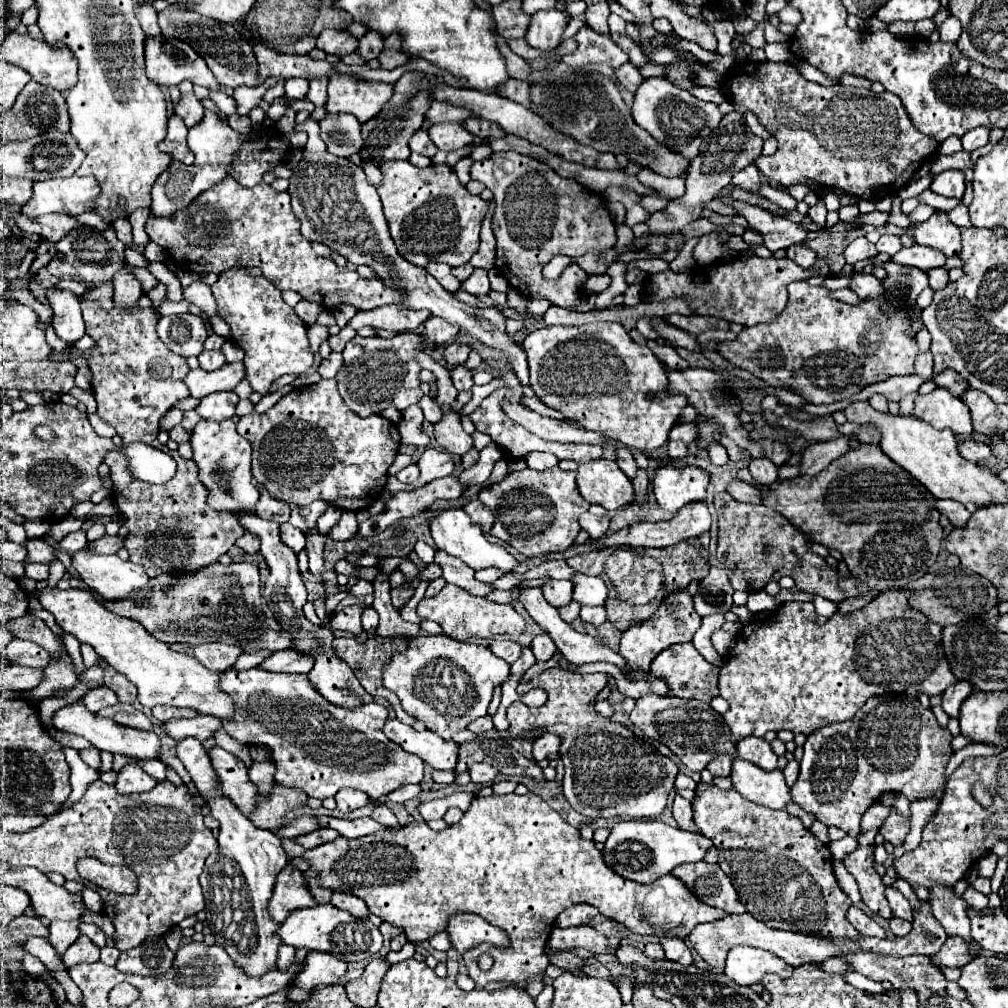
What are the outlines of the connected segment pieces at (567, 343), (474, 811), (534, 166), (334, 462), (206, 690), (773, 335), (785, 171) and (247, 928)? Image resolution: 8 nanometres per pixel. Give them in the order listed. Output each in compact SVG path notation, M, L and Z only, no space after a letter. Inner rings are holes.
M600 321L600 323L586 323L580 327L560 327L560 325L542 327L532 331L522 347L528 355L530 387L546 407L558 409L568 421L574 421L588 431L602 433L608 439L614 439L630 449L652 453L654 449L664 445L680 411L688 405L684 395L670 395L666 391L668 377L664 365L646 345L634 343L620 323ZM648 393L654 393L654 399L646 399Z
M510 793L488 797L476 795L470 807L464 811L462 821L452 827L446 827L444 831L432 831L426 823L410 823L406 827L400 827L398 831L378 831L358 839L338 837L330 843L306 851L304 857L310 861L312 867L320 869L318 881L322 887L360 897L368 905L368 909L382 921L388 921L404 929L408 941L412 943L424 941L432 937L432 933L442 931L448 917L456 911L472 911L482 919L486 919L490 925L504 929L506 935L510 937L508 947L496 949L495 946L483 943L463 954L468 977L474 979L474 983L478 985L486 985L490 981L516 983L526 981L532 975L544 973L546 967L550 965L544 953L550 931L554 927L558 913L562 913L570 905L578 903L594 905L604 917L624 925L628 931L636 935L654 935L656 931L668 933L672 929L678 931L688 929L690 935L690 931L700 923L718 921L728 913L740 915L746 911L730 879L722 873L722 869L716 863L710 865L706 861L698 861L678 865L672 871L674 875L668 873L650 885L622 879L604 863L602 853L594 847L594 841L584 839L576 827L568 825L554 809L548 807L546 801L542 801L534 793L526 795ZM484 953L489 953L493 957L494 967L490 971L482 971L478 967L478 957Z
M498 151L492 153L492 157L474 163L470 177L482 181L494 193L496 207L492 231L498 243L496 267L502 271L502 275L520 293L524 291L528 299L546 299L552 305L572 309L582 295L582 283L588 279L588 275L578 267L578 263L570 263L558 279L546 279L542 275L542 267L556 255L576 259L592 249L604 251L615 246L616 224L608 211L606 197L588 191L572 179L560 177L546 163L516 151ZM522 197L532 201L530 207L514 209L516 203L524 201Z
M322 379L316 385L292 389L266 413L250 413L240 417L236 431L246 437L252 445L252 475L262 483L270 495L288 505L310 505L312 501L326 501L344 511L362 511L370 507L384 491L388 479L388 467L400 447L400 433L396 425L380 415L366 419L352 413L338 389L334 379Z
M40 589L40 605L50 611L56 623L80 643L88 643L110 667L126 675L138 687L138 701L142 707L154 705L174 705L190 707L204 715L214 715L218 719L230 719L234 715L234 703L230 695L220 691L218 671L210 671L200 665L192 655L172 651L168 645L156 641L146 629L126 617L106 611L90 591L81 589L60 590Z
M894 261L884 263L884 269L886 277L882 285L886 285L886 301L860 301L860 305L854 307L832 299L824 287L810 287L806 281L794 281L788 285L788 305L774 321L746 327L736 341L720 341L716 351L728 363L750 371L766 385L790 389L814 405L842 401L854 393L860 393L866 385L886 381L894 375L912 375L918 343L914 337L906 337L906 309L916 307L918 295L928 287L928 275L922 269Z
M746 59L736 61L732 69L724 75L720 89L738 113L752 111L760 125L776 137L778 151L770 157L762 155L756 159L756 167L776 185L796 185L802 177L808 177L824 187L836 187L848 195L876 201L880 197L890 197L892 191L896 195L912 179L916 169L938 151L938 143L912 125L902 101L894 93L884 91L874 97L874 91L862 87L846 87L840 83L822 87L806 81L790 63L756 63Z
M214 797L208 799L212 817L220 821L218 851L206 859L200 875L200 885L206 897L206 919L210 931L220 947L242 967L250 977L260 977L276 965L276 953L280 947L278 921L270 921L266 905L274 891L274 877L288 863L280 839L266 829L258 829L246 819L230 799Z

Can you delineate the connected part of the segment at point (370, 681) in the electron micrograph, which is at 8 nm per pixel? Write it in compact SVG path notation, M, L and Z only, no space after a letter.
M352 637L334 639L334 651L336 651L338 659L342 659L344 663L348 663L350 669L354 669L362 687L366 691L370 691L372 697L384 697L392 705L396 717L402 723L414 725L414 719L410 715L406 715L398 697L392 691L382 687L382 667L388 663L390 653L404 651L404 649L406 649L406 639L394 639L388 643L378 643L374 639L360 643Z

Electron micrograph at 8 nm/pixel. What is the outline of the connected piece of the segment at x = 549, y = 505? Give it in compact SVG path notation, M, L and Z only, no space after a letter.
M560 467L544 471L514 471L500 483L482 489L478 497L496 517L490 533L510 543L526 557L538 557L540 553L564 553L580 533L578 517L590 507L590 503L578 493L576 471L562 471Z

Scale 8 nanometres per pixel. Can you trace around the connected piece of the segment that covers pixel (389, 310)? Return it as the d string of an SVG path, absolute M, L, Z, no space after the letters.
M382 305L378 309L370 309L370 311L358 311L350 319L348 325L354 329L370 325L376 329L404 333L404 331L418 329L428 317L430 317L430 311L426 311L426 309L414 311L414 309L402 309L402 305Z

